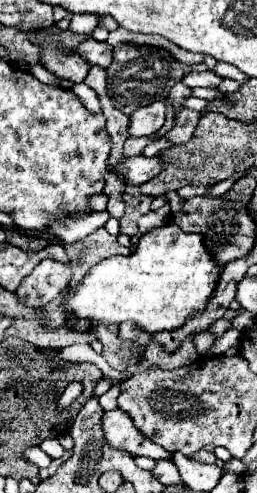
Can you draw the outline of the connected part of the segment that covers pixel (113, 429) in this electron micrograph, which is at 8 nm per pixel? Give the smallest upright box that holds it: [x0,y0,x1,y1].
[102,408,172,460]

